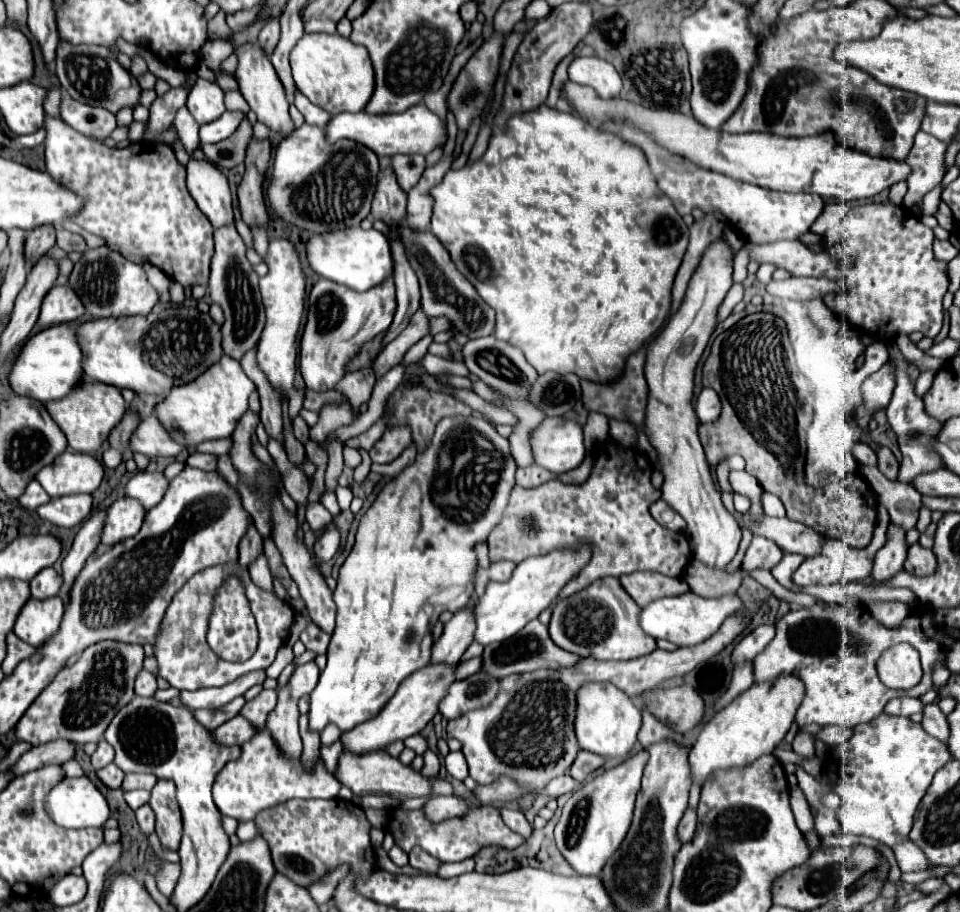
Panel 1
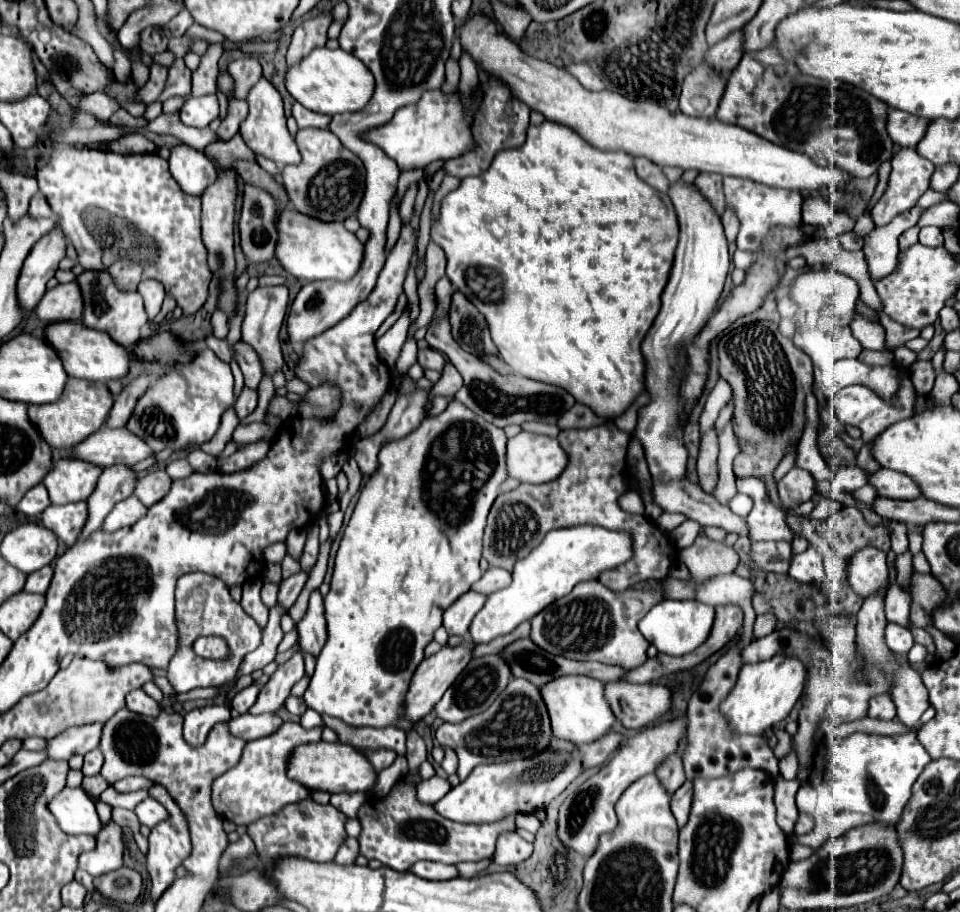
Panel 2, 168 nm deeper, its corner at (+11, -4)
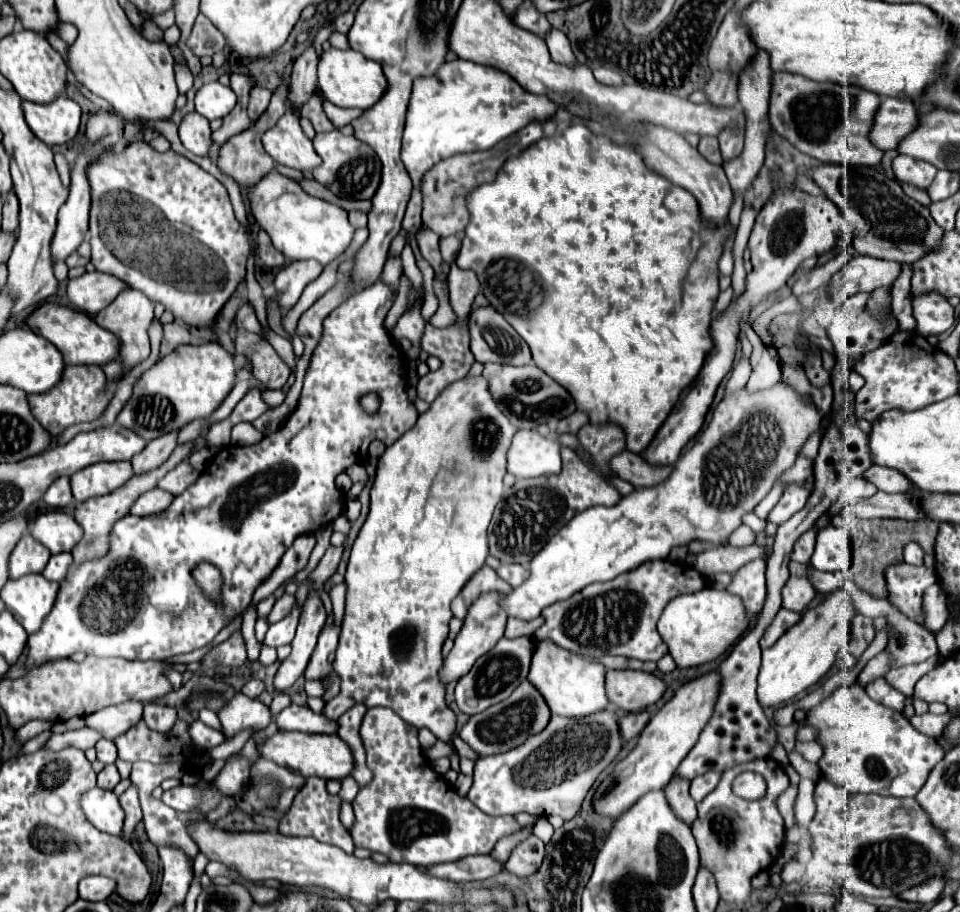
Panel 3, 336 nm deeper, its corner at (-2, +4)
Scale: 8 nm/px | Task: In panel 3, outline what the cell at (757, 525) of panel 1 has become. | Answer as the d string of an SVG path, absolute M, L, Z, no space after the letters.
M620 452L618 456L612 456L608 462L608 468L620 476L622 480L630 482L632 486L640 488L640 486L654 486L662 480L666 480L668 472L672 472L672 466L666 468L652 468L650 464L646 464L642 460L642 456L634 454L634 452Z

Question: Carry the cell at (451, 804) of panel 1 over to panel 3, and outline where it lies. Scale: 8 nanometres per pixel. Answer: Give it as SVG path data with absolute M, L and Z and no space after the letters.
M610 708L582 718L554 714L542 732L528 736L526 744L504 754L480 758L474 766L474 782L468 798L490 816L528 812L534 816L560 816L572 820L582 808L598 774L622 750L622 742L624 738L618 728L616 712Z

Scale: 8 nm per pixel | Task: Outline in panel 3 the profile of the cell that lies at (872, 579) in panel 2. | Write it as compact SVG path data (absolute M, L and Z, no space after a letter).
M896 564L886 570L886 584L888 584L888 600L906 612L906 616L914 618L920 626L924 626L924 606L922 594L928 586L936 582L934 570L926 566L910 566L910 564Z

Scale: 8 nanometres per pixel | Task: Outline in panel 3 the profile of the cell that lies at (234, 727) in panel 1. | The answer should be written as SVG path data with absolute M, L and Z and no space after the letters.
M290 704L276 716L276 724L282 730L298 730L298 732L312 732L312 734L336 734L338 722L326 718L324 714L312 712L308 706Z

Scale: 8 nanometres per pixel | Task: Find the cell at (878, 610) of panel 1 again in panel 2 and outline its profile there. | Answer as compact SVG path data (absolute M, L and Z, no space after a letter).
M889 622L889 624L885 626L885 642L887 642L887 646L889 646L893 652L907 654L909 648L913 646L913 636L911 636L911 632L909 632L907 628Z

